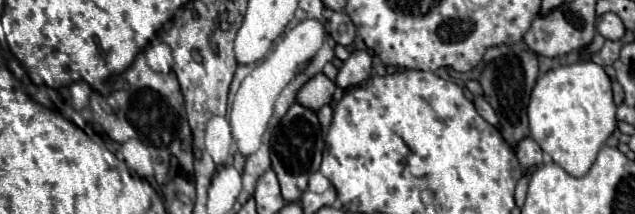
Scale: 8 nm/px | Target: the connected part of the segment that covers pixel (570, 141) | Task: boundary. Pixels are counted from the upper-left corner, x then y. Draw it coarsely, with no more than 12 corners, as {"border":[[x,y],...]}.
{"border":[[594,61],[540,75],[530,135],[582,177],[616,129]]}

